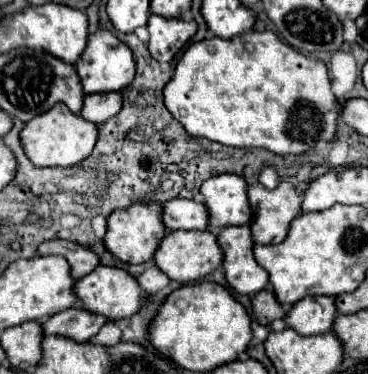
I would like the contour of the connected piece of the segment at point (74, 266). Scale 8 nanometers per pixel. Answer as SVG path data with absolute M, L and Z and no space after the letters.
M48 240L48 242L42 242L38 246L38 256L48 256L48 254L58 254L58 256L64 256L70 264L70 276L74 280L90 274L98 264L98 256L90 250L86 250L84 246L80 244L74 244L74 242L68 242L68 240Z

